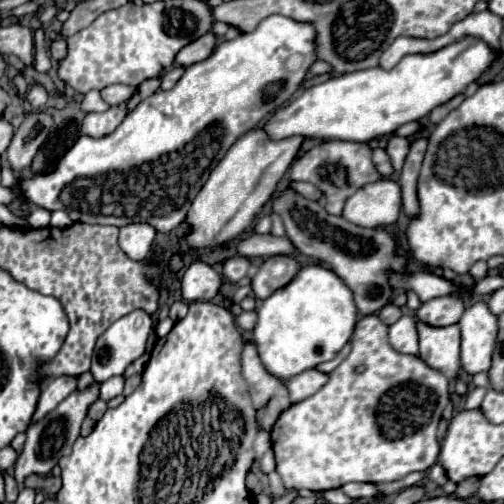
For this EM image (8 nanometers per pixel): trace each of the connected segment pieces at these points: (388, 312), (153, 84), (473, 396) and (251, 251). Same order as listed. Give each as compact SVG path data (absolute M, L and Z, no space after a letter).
M388 303L386 307L382 307L382 309L378 311L378 317L380 317L386 325L396 323L396 319L400 319L400 315L402 315L400 307L396 307L396 305L392 305L392 303Z
M152 77L152 79L146 79L140 87L138 87L138 93L128 101L128 111L132 109L132 107L136 107L136 103L140 103L140 99L144 99L144 97L148 97L148 95L152 95L156 89L160 89L160 79L162 77Z
M474 387L468 395L466 395L466 409L478 409L482 405L482 399L486 395L488 389L484 387Z
M250 235L236 243L236 251L242 257L270 257L270 255L290 255L294 253L292 243L286 237L272 237L272 235Z

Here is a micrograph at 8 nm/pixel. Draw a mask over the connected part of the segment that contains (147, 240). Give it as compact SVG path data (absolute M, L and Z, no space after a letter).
M132 223L120 227L118 245L130 259L146 259L152 253L154 237L156 229L148 227L148 223Z

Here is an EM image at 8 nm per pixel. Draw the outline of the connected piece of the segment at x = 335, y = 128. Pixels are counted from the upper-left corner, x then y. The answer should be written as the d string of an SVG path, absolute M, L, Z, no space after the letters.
M464 37L464 39L454 41L454 43L442 47L442 49L438 49L438 51L434 51L434 53L428 53L428 55L426 55L426 53L412 53L412 55L406 55L406 57L402 57L402 61L400 61L394 69L390 69L390 71L386 71L386 69L382 69L382 67L372 67L372 69L368 69L368 71L354 71L352 75L338 75L338 77L332 77L332 79L328 79L328 81L320 83L320 85L314 85L314 87L306 89L306 91L304 91L298 99L294 99L288 107L280 107L280 109L266 121L264 131L266 131L272 139L284 139L284 137L292 137L292 135L302 135L302 137L306 137L306 139L310 139L310 137L320 137L320 139L340 139L340 141L358 141L358 143L366 143L366 141L370 141L370 139L376 139L376 137L384 137L384 135L394 133L400 125L406 125L406 123L410 123L410 121L420 121L420 119L424 119L434 107L444 105L446 101L450 101L450 99L452 99L454 95L458 95L458 93L464 93L464 89L466 89L472 81L478 81L480 75L482 75L486 69L492 67L492 63L498 59L498 55L500 55L500 51L494 49L494 47L490 47L490 45L484 43L482 39L478 39L478 37Z

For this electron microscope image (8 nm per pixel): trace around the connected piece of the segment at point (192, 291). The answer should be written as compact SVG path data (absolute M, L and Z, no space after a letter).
M194 259L182 275L182 297L184 301L210 301L222 285L220 275L200 259Z

